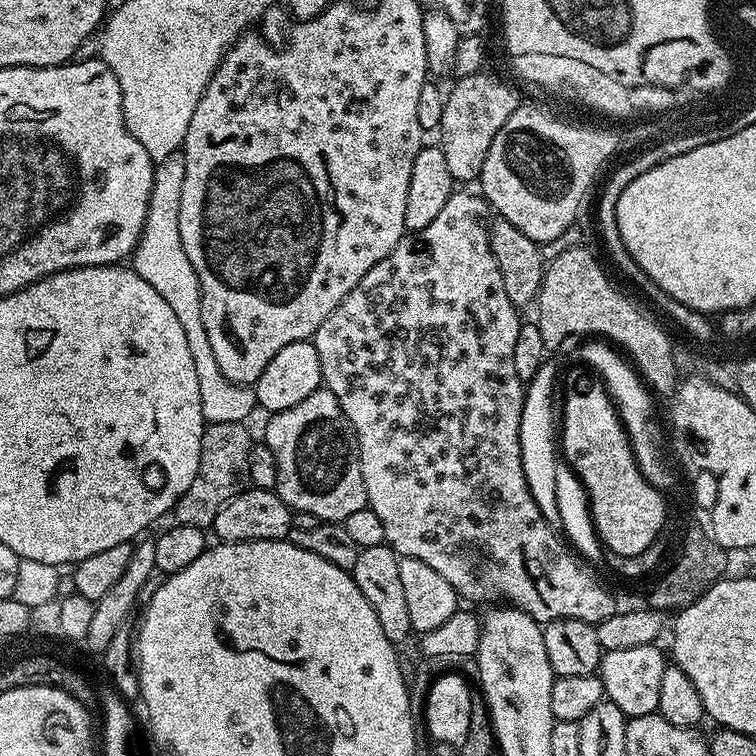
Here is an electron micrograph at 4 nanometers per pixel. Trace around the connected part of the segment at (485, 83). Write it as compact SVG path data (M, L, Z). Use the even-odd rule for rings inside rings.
M479 72L457 79L456 86L447 93L438 129L440 147L453 181L468 182L479 179L490 143L498 130L506 124L510 114L520 106L515 90L487 72Z

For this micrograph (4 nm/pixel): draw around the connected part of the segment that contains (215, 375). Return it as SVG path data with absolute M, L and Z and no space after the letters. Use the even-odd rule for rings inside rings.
M183 151L175 152L159 161L152 170L152 189L146 222L142 226L140 241L130 257L131 268L170 305L182 331L186 333L186 346L190 346L190 354L194 357L194 370L198 373L198 394L202 394L202 414L208 424L218 422L244 422L252 411L257 411L255 387L235 384L218 370L218 362L214 362L214 354L210 350L210 338L206 338L206 330L202 326L202 298L198 274L194 274L194 266L190 266L190 258L186 258L186 250L182 246L182 234L178 234L178 206L182 202L182 182L186 179L186 162Z

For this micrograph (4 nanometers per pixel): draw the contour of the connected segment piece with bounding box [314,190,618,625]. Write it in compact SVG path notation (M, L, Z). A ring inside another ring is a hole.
M453 191L446 206L442 206L440 213L434 217L434 222L430 222L426 230L405 234L398 246L394 246L394 250L390 250L390 254L386 254L382 262L375 264L366 278L362 278L362 282L358 282L358 286L354 286L354 290L350 290L350 294L342 298L342 302L329 314L326 322L318 326L314 343L318 350L320 379L323 387L332 392L334 398L338 398L338 406L342 406L354 430L356 444L360 447L362 482L366 486L368 507L374 510L374 514L378 514L385 541L389 548L395 550L397 556L418 558L418 562L426 562L426 566L438 570L438 574L442 574L442 578L446 578L446 582L454 586L457 597L507 602L511 607L521 608L541 622L581 620L598 625L618 611L618 604L583 568L585 565L573 555L569 545L558 535L557 529L547 524L538 503L534 502L534 497L530 494L523 474L519 423L526 384L514 371L514 345L522 317L506 295L506 286L502 286L502 270L498 270L498 262L494 262L494 254L490 250L488 228L483 224L484 219L489 219L490 205L483 195L473 192Z

